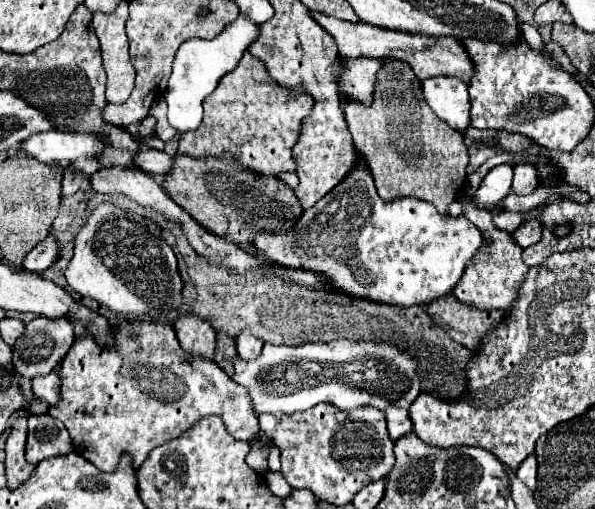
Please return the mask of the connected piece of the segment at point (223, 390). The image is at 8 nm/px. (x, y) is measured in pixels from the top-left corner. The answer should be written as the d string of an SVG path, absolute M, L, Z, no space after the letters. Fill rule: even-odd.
M141 320L121 322L117 326L117 348L111 350L99 350L93 338L83 334L67 352L65 360L61 360L59 378L61 378L61 400L49 410L49 414L65 424L65 428L71 434L75 450L81 456L85 456L91 464L95 464L101 472L117 470L117 464L123 454L129 454L133 458L133 468L137 470L153 448L181 436L183 432L193 428L197 420L203 420L205 416L219 416L233 438L257 442L269 448L269 458L267 458L269 470L273 472L281 470L281 462L279 462L281 452L269 440L269 436L261 432L261 426L257 424L259 416L257 412L253 412L249 392L245 392L241 384L233 384L233 380L215 362L189 356L185 350L181 350L171 326L151 324Z

